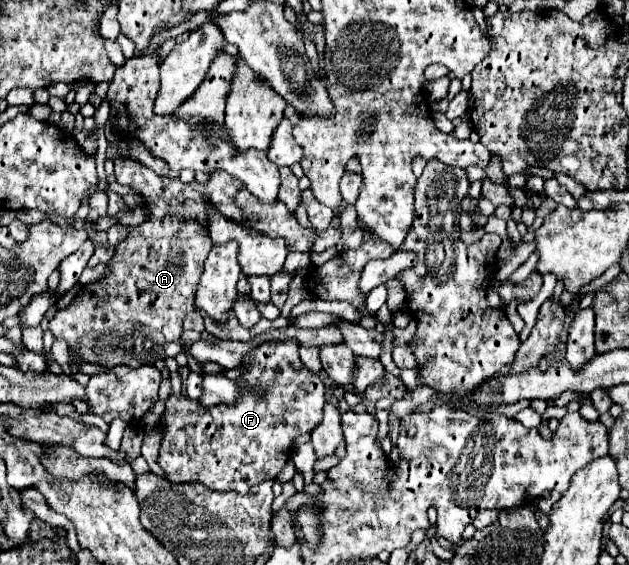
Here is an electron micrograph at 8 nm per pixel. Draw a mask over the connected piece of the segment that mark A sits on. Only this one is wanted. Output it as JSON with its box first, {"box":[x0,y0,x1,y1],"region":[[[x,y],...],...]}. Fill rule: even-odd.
{"box":[49,158,317,374],"region":[[[115,158],[113,164],[117,182],[133,186],[133,190],[143,196],[145,206],[149,208],[149,220],[133,226],[129,236],[115,248],[107,276],[95,284],[83,286],[71,306],[59,310],[49,324],[51,334],[57,340],[67,342],[69,368],[75,374],[83,360],[79,358],[79,352],[73,350],[73,344],[79,344],[87,334],[93,334],[93,338],[109,334],[119,322],[139,322],[159,330],[167,342],[181,338],[183,318],[193,310],[203,260],[213,246],[207,230],[207,202],[215,204],[225,218],[245,228],[253,228],[271,238],[283,236],[291,252],[311,252],[311,242],[317,238],[317,232],[303,228],[281,200],[271,204],[259,202],[259,198],[255,198],[237,178],[223,170],[211,172],[207,184],[183,184],[179,178],[159,176],[129,158]]]}

